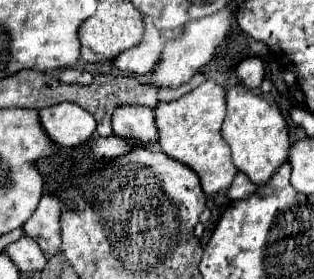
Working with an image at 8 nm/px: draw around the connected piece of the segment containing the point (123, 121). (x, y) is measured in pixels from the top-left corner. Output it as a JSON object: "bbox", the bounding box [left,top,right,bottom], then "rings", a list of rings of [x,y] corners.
{"bbox":[112,107,158,149],"rings":[[[118,107],[112,117],[112,129],[120,139],[134,141],[148,149],[158,145],[158,129],[150,107]]]}

